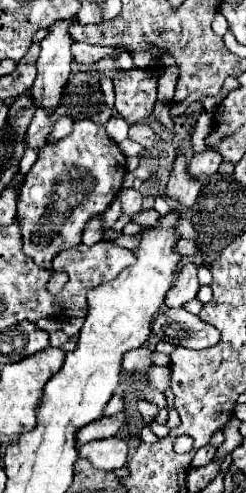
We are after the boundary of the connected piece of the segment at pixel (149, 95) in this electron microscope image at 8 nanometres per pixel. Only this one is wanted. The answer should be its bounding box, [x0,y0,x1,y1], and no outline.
[95,58,157,124]

